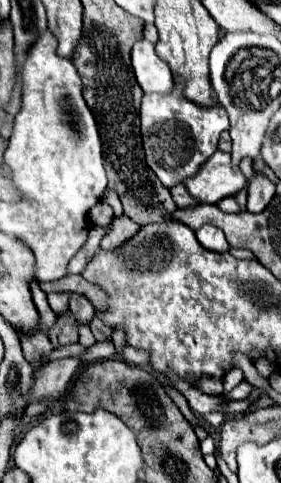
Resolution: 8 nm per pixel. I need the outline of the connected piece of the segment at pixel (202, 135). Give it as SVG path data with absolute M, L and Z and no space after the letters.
M182 82L174 84L174 90L166 96L144 94L140 122L146 164L154 170L154 174L166 188L172 188L184 182L184 178L194 176L202 162L206 162L216 152L220 132L230 128L228 114L220 104L212 108L196 106L194 102L182 96Z

